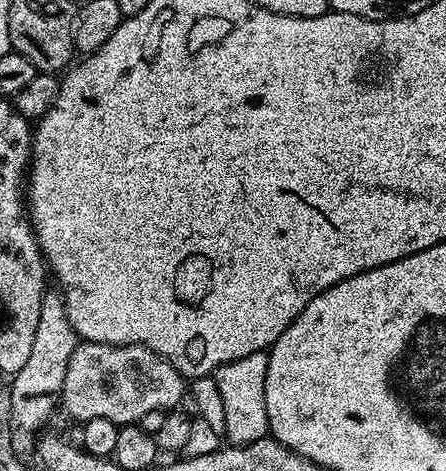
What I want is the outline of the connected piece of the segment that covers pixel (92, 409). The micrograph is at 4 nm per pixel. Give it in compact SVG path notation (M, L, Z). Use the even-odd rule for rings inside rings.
M78 343L75 354L71 354L71 362L67 362L67 378L63 378L63 390L59 401L60 407L76 422L84 422L91 418L107 418L107 422L117 425L136 424L145 414L151 411L168 412L176 409L187 396L185 391L186 377L171 366L159 354L147 350L138 344L91 344Z

